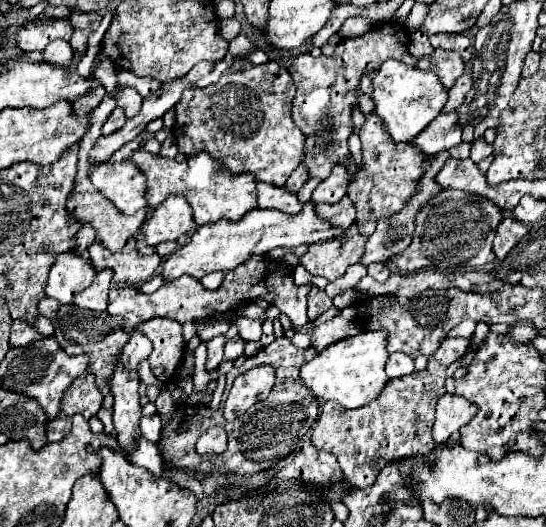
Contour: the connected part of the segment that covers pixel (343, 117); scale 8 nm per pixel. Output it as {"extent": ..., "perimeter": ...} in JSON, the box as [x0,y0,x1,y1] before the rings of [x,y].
{"extent":[288,23,416,179],"perimeter":[[[378,23],[374,29],[370,29],[370,33],[362,37],[342,39],[330,57],[312,57],[310,53],[300,53],[292,59],[288,69],[296,85],[292,119],[306,135],[302,165],[306,167],[310,179],[326,179],[334,165],[348,163],[348,137],[354,133],[350,109],[354,103],[358,103],[354,89],[358,87],[364,71],[378,69],[386,59],[398,59],[402,63],[416,65],[416,57],[408,53],[408,43],[410,35],[406,27],[398,23]]]}

